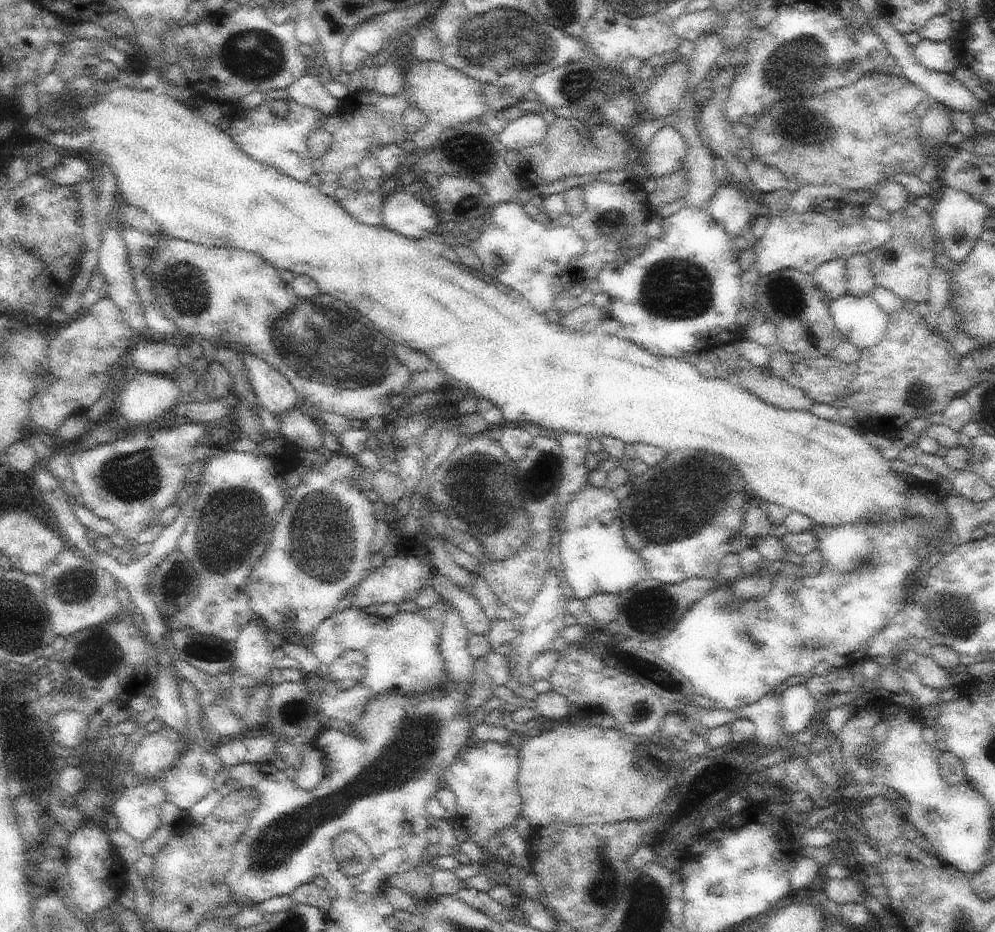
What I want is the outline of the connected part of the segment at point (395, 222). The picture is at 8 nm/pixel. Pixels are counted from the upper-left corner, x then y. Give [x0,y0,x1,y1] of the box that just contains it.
[382,187,441,240]

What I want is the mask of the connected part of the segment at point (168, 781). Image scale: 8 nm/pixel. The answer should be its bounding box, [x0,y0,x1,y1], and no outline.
[161,744,223,813]

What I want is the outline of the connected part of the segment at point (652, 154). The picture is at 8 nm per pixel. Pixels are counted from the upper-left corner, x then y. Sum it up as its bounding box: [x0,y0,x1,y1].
[646,126,687,179]

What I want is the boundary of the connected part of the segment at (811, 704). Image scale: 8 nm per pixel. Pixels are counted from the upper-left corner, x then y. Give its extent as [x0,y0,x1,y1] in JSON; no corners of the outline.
[781,683,820,737]

